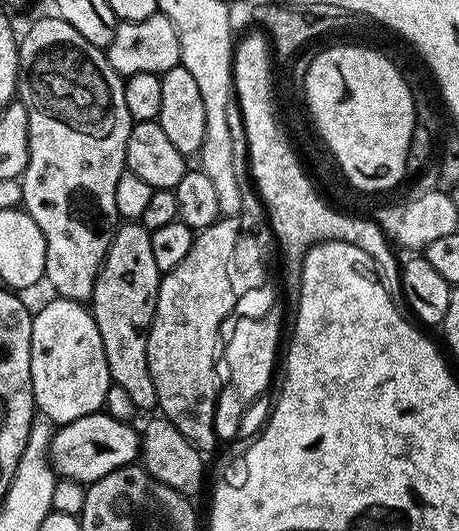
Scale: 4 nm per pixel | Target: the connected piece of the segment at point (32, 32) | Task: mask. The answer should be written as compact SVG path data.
M59 17L40 19L29 29L18 43L18 77L16 78L16 94L19 102L26 105L28 118L28 164L23 175L18 180L18 194L22 200L23 210L37 223L45 237L45 273L44 279L53 287L55 294L62 299L73 299L87 304L94 293L94 281L100 272L100 266L112 243L114 228L118 223L114 192L118 185L118 177L122 177L126 170L126 141L130 137L130 129L134 120L130 117L130 109L126 109L124 96L124 79L110 65L107 54L101 48L90 45L74 25Z

